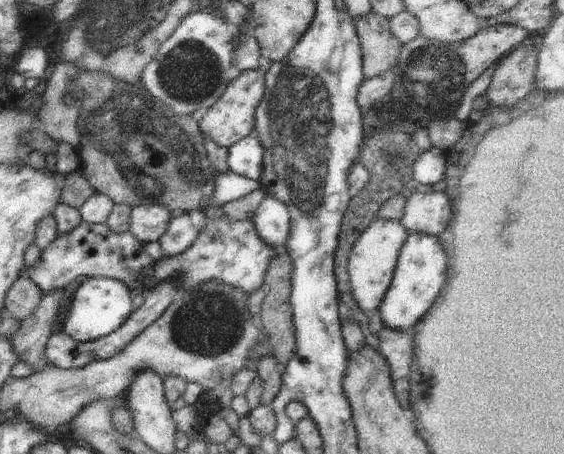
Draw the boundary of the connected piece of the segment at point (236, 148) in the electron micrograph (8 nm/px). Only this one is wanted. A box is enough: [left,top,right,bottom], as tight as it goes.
[227,130,265,181]

